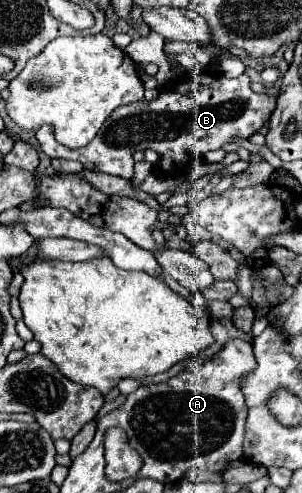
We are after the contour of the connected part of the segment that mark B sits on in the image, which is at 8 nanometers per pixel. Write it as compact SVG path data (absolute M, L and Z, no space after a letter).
M218 73L194 83L172 83L170 87L160 89L158 97L152 101L142 99L116 109L116 113L108 117L104 129L100 129L100 133L86 147L70 149L60 145L54 139L52 125L42 125L36 131L36 137L48 157L74 159L84 163L84 167L90 171L102 171L130 179L132 153L140 149L154 149L160 155L160 159L154 163L156 171L186 175L198 167L204 153L222 149L234 139L248 139L254 135L264 125L264 117L270 117L274 107L276 99L272 95L268 97L250 89L248 75L228 79Z

